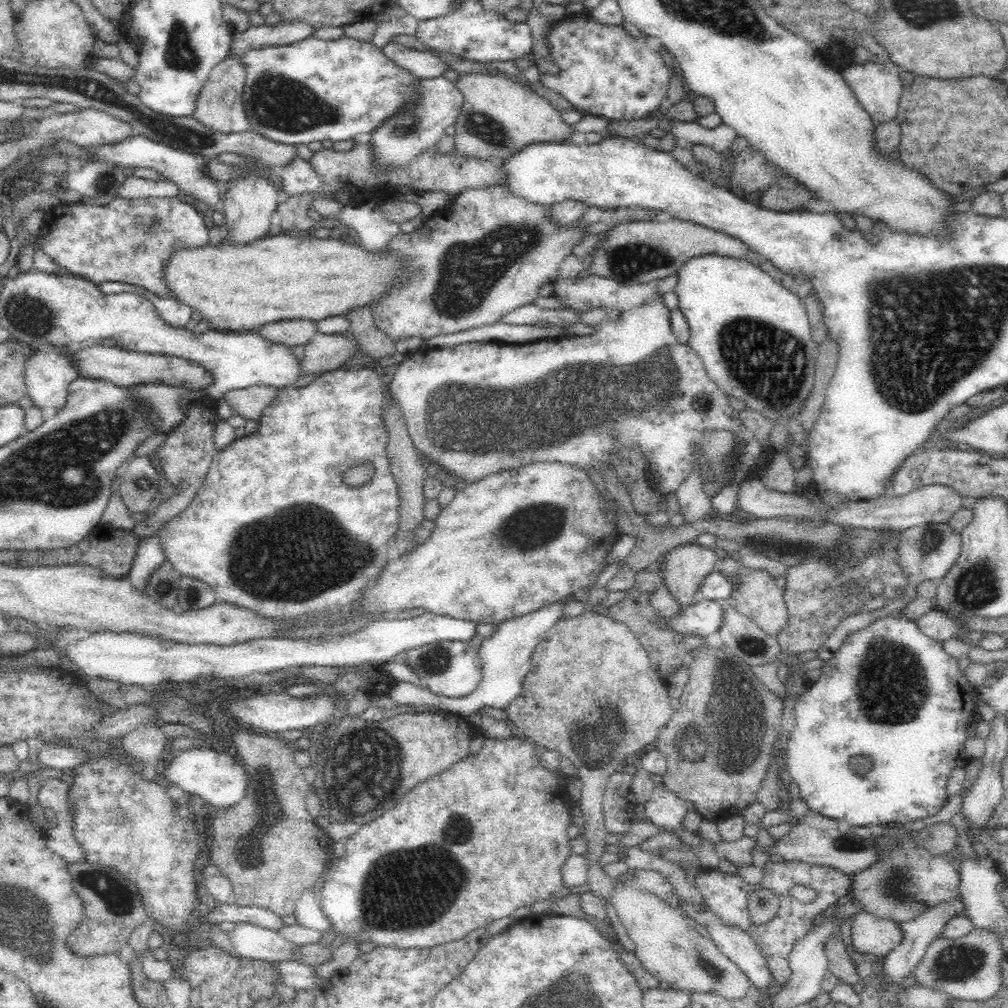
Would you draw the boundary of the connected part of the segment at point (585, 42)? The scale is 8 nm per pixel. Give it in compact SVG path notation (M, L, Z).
M585 11L551 22L547 37L549 51L554 64L557 64L558 73L542 74L539 76L540 84L546 89L554 90L554 93L560 94L567 102L588 115L605 117L611 122L644 119L654 114L667 98L672 76L666 63L658 52L646 45L643 37L630 35L623 26L600 24L588 17Z

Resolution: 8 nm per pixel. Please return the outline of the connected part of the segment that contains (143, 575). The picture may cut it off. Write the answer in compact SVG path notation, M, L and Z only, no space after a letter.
M159 536L146 537L138 544L138 553L133 560L132 569L127 577L130 583L141 593L146 595L146 586L148 586L148 577L160 568L166 561L166 555L162 550Z

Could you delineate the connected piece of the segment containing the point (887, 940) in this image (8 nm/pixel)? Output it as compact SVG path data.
M864 910L852 916L852 947L869 959L884 957L900 944L902 938L900 922L878 918Z

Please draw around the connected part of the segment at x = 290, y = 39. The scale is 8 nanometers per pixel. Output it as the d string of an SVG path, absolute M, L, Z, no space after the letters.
M279 22L274 26L265 24L250 26L243 32L234 31L228 56L238 59L246 52L246 48L294 44L310 37L315 30L316 28L305 22Z

